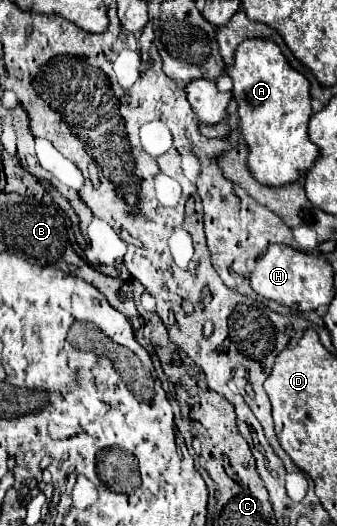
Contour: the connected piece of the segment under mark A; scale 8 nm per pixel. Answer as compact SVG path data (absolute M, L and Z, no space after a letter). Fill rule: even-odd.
M247 38L247 42L239 44L229 76L233 78L233 98L239 106L237 114L243 126L245 142L249 146L249 168L255 180L267 186L285 186L295 180L301 180L307 174L307 170L313 166L315 158L319 156L319 148L311 142L307 134L307 122L313 114L309 80L301 72L291 68L281 48L269 38Z

